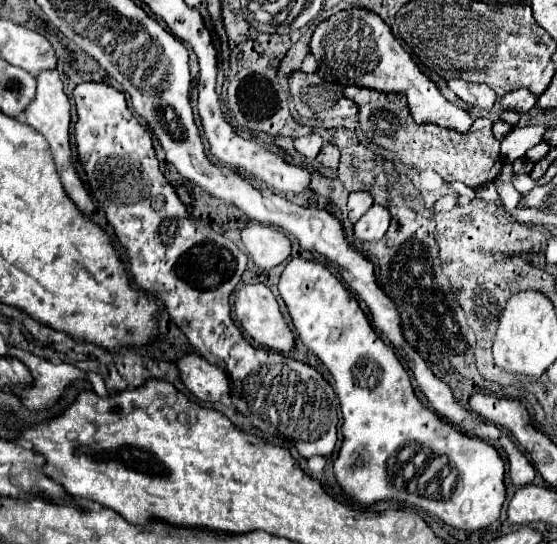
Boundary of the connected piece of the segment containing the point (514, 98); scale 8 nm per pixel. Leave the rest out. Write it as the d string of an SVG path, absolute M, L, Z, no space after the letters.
M518 89L512 93L506 93L506 97L500 99L500 105L504 105L504 111L516 111L526 113L536 105L538 97L534 97L528 89Z

